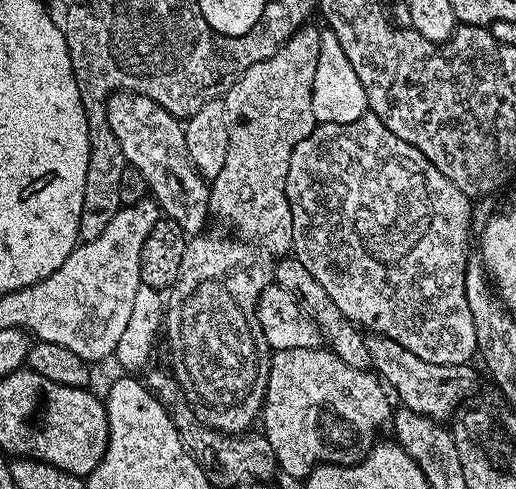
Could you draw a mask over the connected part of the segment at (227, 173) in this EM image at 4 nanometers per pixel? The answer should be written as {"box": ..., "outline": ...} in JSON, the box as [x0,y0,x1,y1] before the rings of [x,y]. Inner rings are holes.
{"box":[163,25,321,432],"outline":[[[313,25],[302,27],[273,57],[247,69],[224,95],[229,122],[227,162],[223,164],[219,177],[211,180],[209,210],[223,222],[230,223],[246,240],[224,239],[221,235],[208,239],[205,233],[192,236],[185,244],[179,278],[167,295],[163,335],[169,338],[169,355],[173,358],[171,374],[197,416],[216,431],[248,432],[256,419],[258,422],[265,405],[271,349],[263,337],[256,312],[261,292],[271,279],[267,267],[265,271],[264,255],[288,256],[293,245],[293,218],[285,182],[295,145],[306,139],[315,126],[311,97],[320,44],[321,31],[318,28],[313,28]],[[197,331],[201,335],[209,334],[210,339],[200,339]]]}

